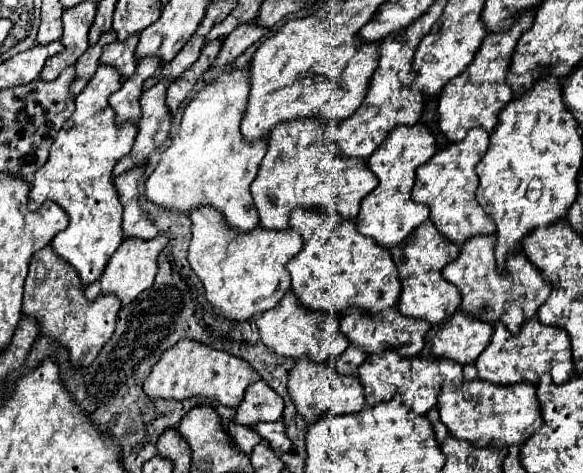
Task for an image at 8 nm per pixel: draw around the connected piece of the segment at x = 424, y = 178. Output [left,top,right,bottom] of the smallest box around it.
[412,128,494,246]

